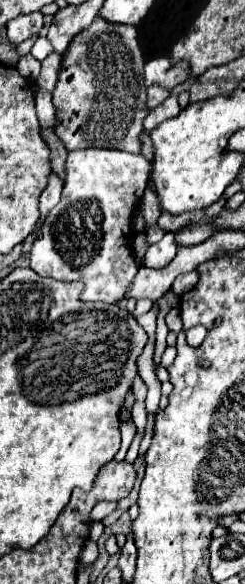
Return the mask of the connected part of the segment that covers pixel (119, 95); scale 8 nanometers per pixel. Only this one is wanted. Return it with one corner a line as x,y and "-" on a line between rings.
97,17
87,29
77,33
63,53
59,79
53,91
59,125
55,133
71,149
103,147
139,153
139,133
149,113
143,85
143,51
133,25
111,23

